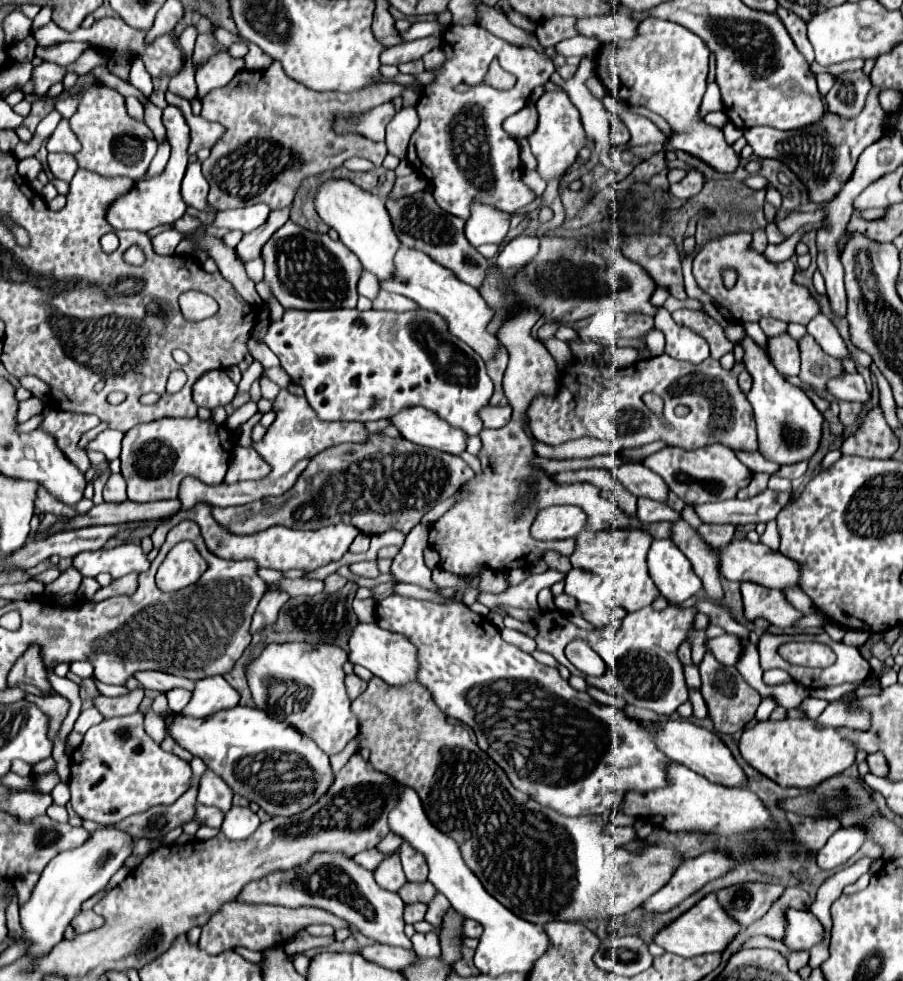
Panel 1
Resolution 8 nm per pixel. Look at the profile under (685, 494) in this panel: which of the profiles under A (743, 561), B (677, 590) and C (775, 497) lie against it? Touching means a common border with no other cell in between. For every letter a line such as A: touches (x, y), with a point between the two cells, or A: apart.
A: apart
B: apart
C: touches (714, 501)

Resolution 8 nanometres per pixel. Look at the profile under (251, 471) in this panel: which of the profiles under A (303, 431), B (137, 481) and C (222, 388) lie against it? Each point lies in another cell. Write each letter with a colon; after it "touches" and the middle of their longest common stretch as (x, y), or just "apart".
A: touches (257, 479)
B: touches (228, 463)
C: apart

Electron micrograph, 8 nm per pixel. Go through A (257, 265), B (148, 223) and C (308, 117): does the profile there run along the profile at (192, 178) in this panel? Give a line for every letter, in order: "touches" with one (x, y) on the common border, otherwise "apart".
A: apart
B: touches (181, 187)
C: touches (208, 186)

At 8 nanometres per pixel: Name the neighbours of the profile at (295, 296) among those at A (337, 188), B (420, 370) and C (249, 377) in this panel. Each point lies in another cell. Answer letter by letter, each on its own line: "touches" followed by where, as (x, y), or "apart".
A: touches (351, 252)
B: touches (320, 309)
C: apart

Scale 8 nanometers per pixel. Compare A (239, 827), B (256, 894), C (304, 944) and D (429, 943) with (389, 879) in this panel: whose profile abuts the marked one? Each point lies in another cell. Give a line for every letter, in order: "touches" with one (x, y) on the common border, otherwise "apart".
A: apart
B: touches (381, 886)
C: apart
D: apart

